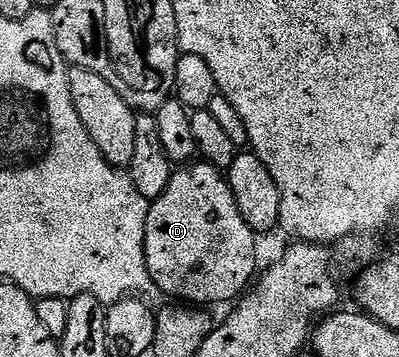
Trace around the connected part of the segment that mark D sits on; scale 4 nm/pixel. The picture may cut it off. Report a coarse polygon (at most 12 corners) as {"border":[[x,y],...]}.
{"border":[[175,169],[151,201],[151,283],[182,304],[233,303],[258,242],[227,175]]}

